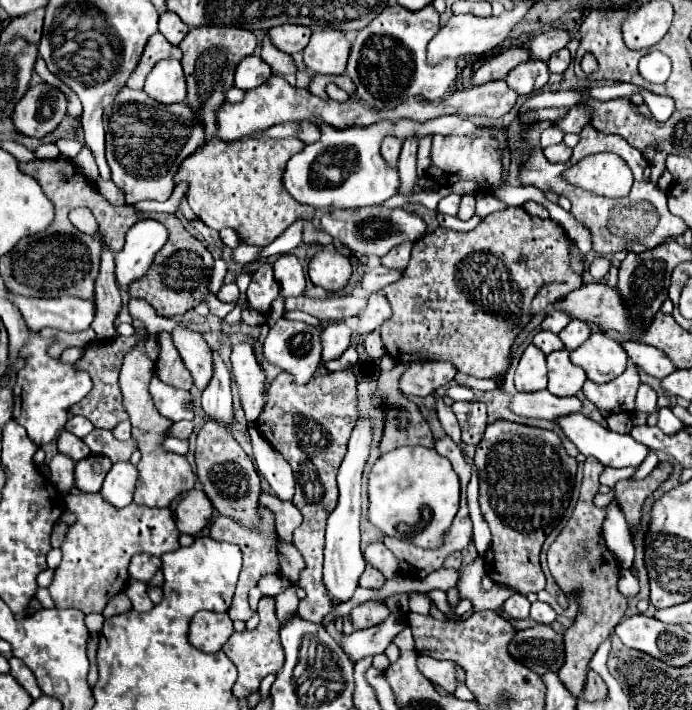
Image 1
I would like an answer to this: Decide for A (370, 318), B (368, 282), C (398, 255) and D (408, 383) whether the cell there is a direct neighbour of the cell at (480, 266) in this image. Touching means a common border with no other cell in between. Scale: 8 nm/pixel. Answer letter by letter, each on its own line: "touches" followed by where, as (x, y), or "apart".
A: touches (390, 305)
B: touches (395, 281)
C: touches (410, 255)
D: touches (437, 360)

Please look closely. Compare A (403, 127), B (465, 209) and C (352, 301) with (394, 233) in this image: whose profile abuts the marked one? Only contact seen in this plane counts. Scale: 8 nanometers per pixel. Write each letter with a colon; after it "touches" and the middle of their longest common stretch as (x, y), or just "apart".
A: touches (358, 207)
B: apart
C: apart

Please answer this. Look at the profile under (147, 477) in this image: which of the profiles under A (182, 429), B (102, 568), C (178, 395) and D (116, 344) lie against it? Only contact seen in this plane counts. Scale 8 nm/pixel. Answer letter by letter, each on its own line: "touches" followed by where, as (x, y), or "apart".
A: touches (167, 429)
B: touches (150, 506)
C: touches (153, 401)
D: touches (119, 375)

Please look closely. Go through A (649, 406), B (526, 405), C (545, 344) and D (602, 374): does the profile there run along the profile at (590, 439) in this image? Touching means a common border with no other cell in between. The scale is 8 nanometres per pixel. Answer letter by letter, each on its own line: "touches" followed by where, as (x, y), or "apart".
A: apart
B: touches (568, 414)
C: apart
D: apart

